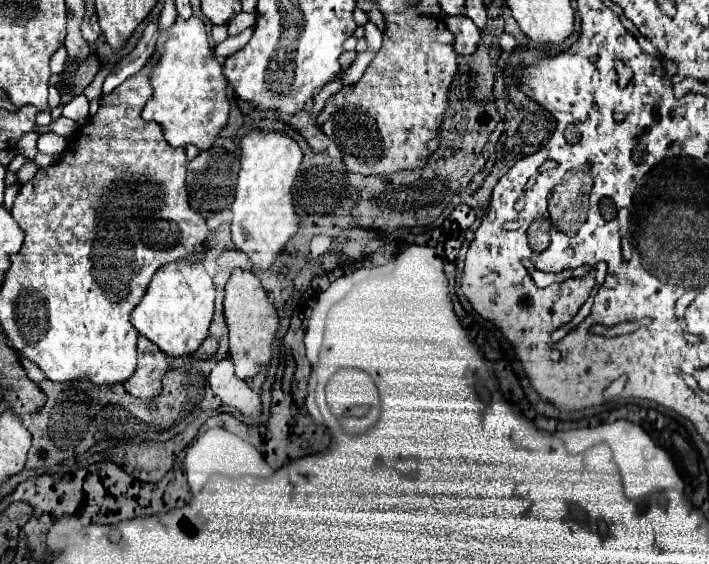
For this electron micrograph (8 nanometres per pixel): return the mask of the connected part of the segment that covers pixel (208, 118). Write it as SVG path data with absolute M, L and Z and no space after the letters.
M194 15L188 21L178 17L168 33L160 33L156 49L162 51L162 57L152 73L154 95L146 103L144 119L160 123L166 143L172 147L194 145L200 151L210 149L228 121L230 103L226 97L226 77L210 51L204 21Z

